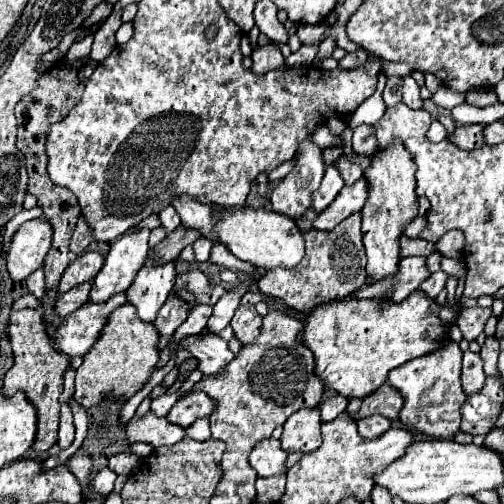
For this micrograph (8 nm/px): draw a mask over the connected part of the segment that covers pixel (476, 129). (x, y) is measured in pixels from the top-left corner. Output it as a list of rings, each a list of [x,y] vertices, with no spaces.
[[[478,123],[478,125],[460,125],[456,131],[454,131],[454,137],[450,139],[452,143],[456,143],[460,149],[466,149],[466,151],[472,151],[472,149],[478,149],[478,147],[484,147],[484,129],[486,125],[484,123]]]

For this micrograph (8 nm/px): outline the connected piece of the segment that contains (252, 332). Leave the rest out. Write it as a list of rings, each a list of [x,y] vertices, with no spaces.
[[[238,307],[230,325],[236,333],[236,339],[242,345],[252,345],[252,341],[256,341],[256,337],[260,337],[262,317],[254,311],[254,307]]]

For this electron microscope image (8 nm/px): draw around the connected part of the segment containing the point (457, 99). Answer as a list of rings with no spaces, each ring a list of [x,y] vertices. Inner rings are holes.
[[[442,87],[438,93],[434,93],[434,95],[432,95],[432,99],[430,99],[430,101],[432,101],[434,105],[438,105],[438,107],[452,109],[452,107],[456,107],[456,105],[464,103],[464,95],[462,95],[462,93],[454,93],[454,91],[450,91],[450,89]]]

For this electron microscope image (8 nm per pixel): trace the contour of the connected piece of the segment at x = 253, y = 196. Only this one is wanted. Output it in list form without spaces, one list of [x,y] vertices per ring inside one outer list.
[[[260,173],[260,177],[256,177],[256,181],[252,181],[246,207],[260,209],[260,207],[266,205],[266,201],[268,201],[268,183],[270,183],[268,175],[264,175],[264,173]]]

